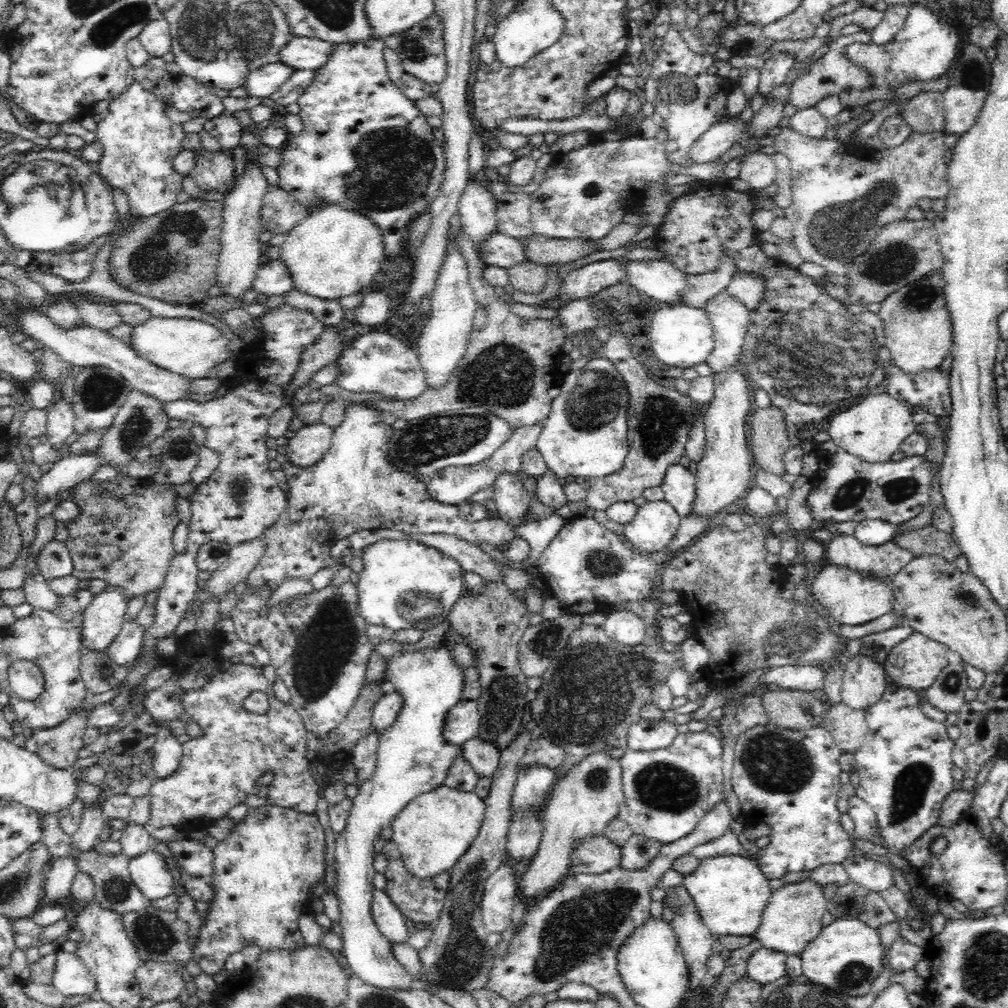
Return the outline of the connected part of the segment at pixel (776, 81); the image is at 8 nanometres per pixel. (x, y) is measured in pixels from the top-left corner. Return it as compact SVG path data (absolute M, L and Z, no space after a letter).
M780 51L774 52L766 59L760 70L758 93L766 97L774 88L784 84L786 74L792 70L796 62L794 58L794 53Z

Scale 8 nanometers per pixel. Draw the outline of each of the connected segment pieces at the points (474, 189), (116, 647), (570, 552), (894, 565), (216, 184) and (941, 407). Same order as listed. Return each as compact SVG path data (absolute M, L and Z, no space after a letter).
M478 173L471 176L471 180L459 201L458 214L462 221L462 228L473 241L476 251L482 254L482 242L498 232L496 225L496 198L490 191L488 179Z
M135 619L125 621L116 634L116 638L105 651L118 666L130 664L139 656L145 630L146 628L142 628Z
M585 515L576 516L565 523L560 532L545 545L544 552L538 558L536 565L540 576L548 585L549 592L566 606L578 604L582 600L607 602L608 606L623 600L642 601L652 594L653 589L656 589L654 580L659 570L658 564L650 558L648 553L634 548L624 534L616 535L613 531L602 527L593 517Z
M834 534L826 545L830 565L845 566L866 576L892 580L915 556L894 541L880 546L866 546L853 534Z
M187 132L183 138L184 150L197 152L195 163L189 175L202 191L222 193L224 196L234 190L233 174L235 164L233 156L226 150L208 151L202 147L198 133Z
M878 355L878 370L882 370L882 380L886 380L886 394L910 408L931 412L940 419L950 416L952 399L950 399L950 375L939 367L924 369L921 373L906 373L892 361L881 365Z

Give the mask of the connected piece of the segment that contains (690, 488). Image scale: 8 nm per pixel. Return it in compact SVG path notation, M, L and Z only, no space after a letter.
M678 464L670 465L661 488L665 494L665 499L670 503L680 518L691 514L691 510L696 498L696 478L694 469Z

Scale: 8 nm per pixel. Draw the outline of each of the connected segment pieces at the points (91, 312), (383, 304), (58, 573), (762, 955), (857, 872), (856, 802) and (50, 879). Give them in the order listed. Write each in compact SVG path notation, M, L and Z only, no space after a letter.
M76 298L80 326L109 331L122 324L121 316L114 305L90 302Z
M372 291L363 296L361 304L354 308L354 322L366 326L378 326L396 313L396 301L384 292Z
M52 539L37 557L39 573L46 580L54 580L72 574L73 560L64 541Z
M764 948L756 950L747 961L746 975L765 985L786 975L787 955Z
M861 855L846 857L841 865L849 874L849 880L869 891L880 892L894 886L892 866Z
M852 795L848 798L848 814L854 820L854 836L870 840L874 844L881 844L883 838L879 834L878 819L872 808L859 796Z
M74 857L55 858L50 868L45 871L44 900L51 905L65 903L71 894L70 888L77 871L78 865Z

